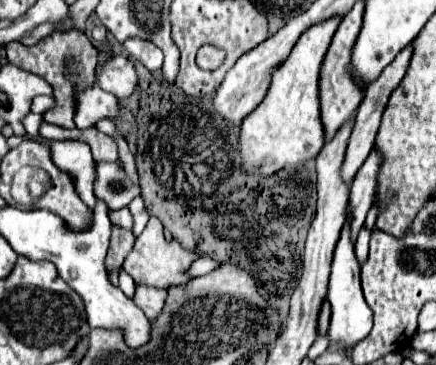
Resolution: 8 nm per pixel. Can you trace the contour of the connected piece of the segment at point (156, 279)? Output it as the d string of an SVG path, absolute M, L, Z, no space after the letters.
M150 217L146 229L142 231L142 235L136 237L134 249L124 261L124 269L134 277L136 283L146 283L152 287L168 287L168 285L180 285L188 281L186 269L188 265L196 259L198 255L192 251L186 251L180 247L180 243L174 241L166 241L164 239L164 227L158 221L158 217Z

